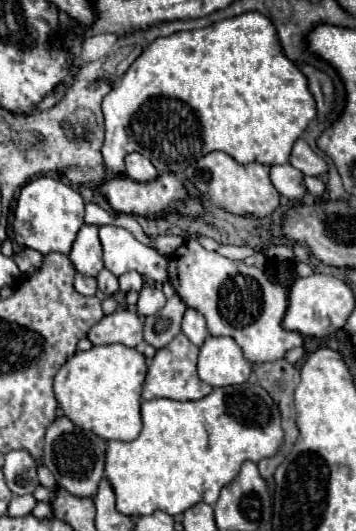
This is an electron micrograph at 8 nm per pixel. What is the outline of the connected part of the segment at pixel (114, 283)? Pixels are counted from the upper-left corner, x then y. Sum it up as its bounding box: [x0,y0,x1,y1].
[97,269,119,295]

